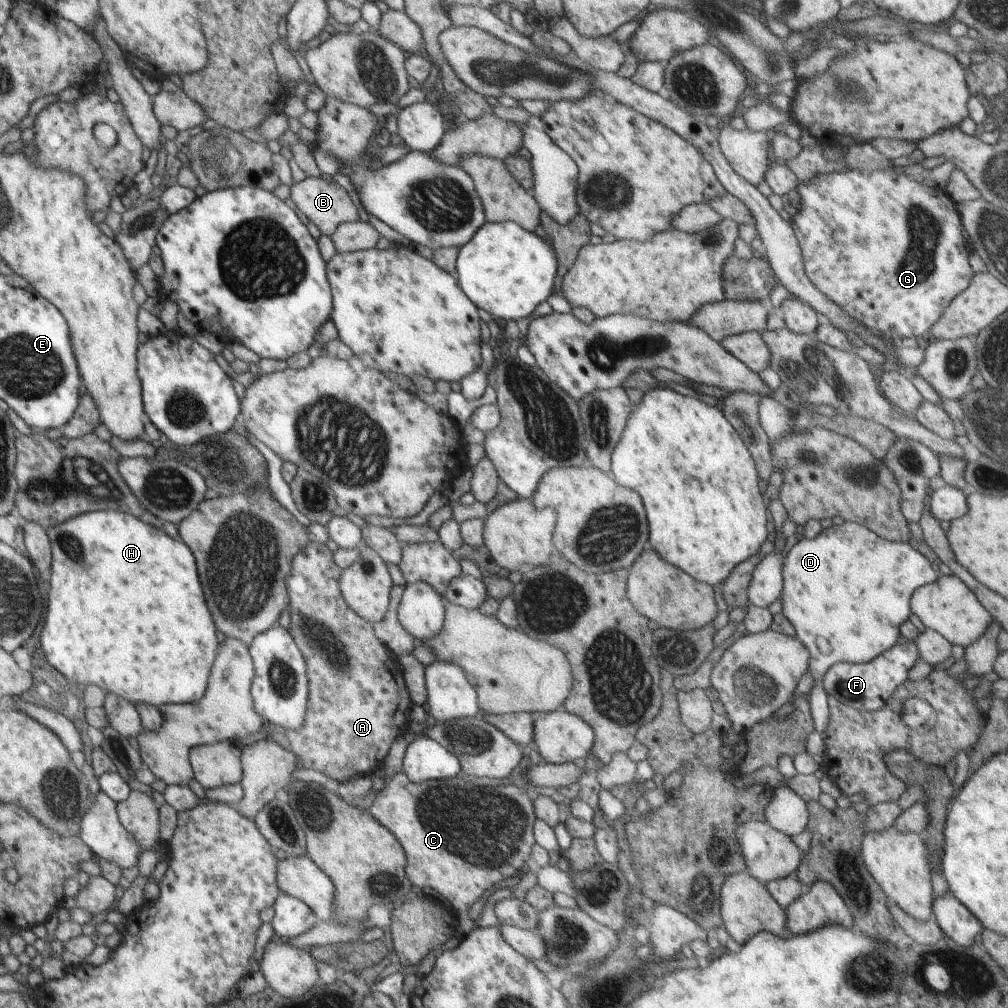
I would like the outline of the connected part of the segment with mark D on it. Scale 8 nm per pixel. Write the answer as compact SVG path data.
M846 521L840 526L833 525L831 528L822 530L816 538L802 538L798 544L796 544L792 550L788 553L788 556L783 560L782 568L783 576L783 594L781 595L781 602L783 603L782 613L784 617L792 624L795 631L795 637L800 640L800 643L808 650L809 662L807 670L816 682L821 682L826 672L834 665L840 662L846 663L868 663L874 658L877 658L880 654L893 648L901 638L902 624L909 620L911 615L911 597L912 594L920 589L922 586L932 584L938 580L932 563L928 561L918 552L914 550L907 542L890 542L887 539L882 539L880 536L871 532L867 527L860 526L856 522Z

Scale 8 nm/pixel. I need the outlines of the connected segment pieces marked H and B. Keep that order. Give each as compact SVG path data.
M114 510L80 514L46 532L52 542L52 578L48 618L40 640L48 659L47 668L64 676L78 690L97 685L134 704L147 703L159 708L203 698L218 640L190 548L182 541L176 540L174 544L162 529Z
M308 178L291 186L291 198L322 235L330 237L341 223L358 222L359 206L334 181Z

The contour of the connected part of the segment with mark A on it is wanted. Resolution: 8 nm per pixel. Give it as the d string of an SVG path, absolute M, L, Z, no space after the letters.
M311 539L304 550L292 558L290 573L286 576L291 602L289 630L305 659L307 686L310 688L308 708L305 724L300 729L284 729L264 722L261 736L290 750L298 758L298 769L312 769L339 783L346 783L358 775L370 776L383 765L391 744L410 723L412 703L398 659L376 638L373 624L350 610L344 601L338 583L342 572L343 569L334 562L333 552L315 539Z

